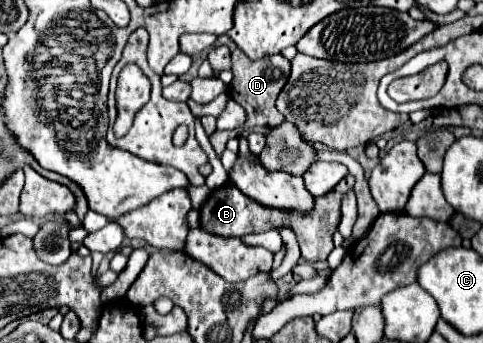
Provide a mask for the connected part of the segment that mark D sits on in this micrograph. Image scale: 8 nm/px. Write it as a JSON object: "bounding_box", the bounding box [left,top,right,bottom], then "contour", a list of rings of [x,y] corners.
{"bounding_box":[210,50,290,158],"contour":[[[234,50],[232,52],[232,74],[234,74],[234,80],[230,84],[230,98],[234,98],[238,104],[244,106],[246,114],[248,114],[248,120],[242,128],[236,128],[236,130],[226,130],[226,132],[220,132],[216,130],[212,136],[210,136],[210,144],[216,152],[216,156],[220,158],[222,152],[226,150],[226,142],[228,138],[232,136],[242,136],[242,132],[247,129],[256,128],[256,126],[276,126],[280,122],[284,122],[284,116],[276,110],[276,98],[278,94],[282,92],[282,88],[286,86],[288,78],[290,78],[290,60],[286,60],[282,54],[274,54],[274,56],[266,56],[266,58],[260,58],[260,60],[250,60],[242,50]]]}

